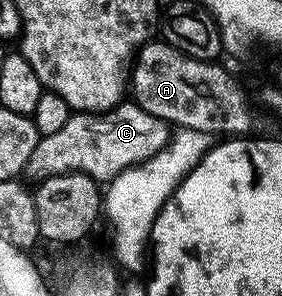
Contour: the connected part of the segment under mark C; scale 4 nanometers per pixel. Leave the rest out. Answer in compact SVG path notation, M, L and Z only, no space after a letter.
M122 102L109 112L73 112L66 124L55 134L47 134L38 139L35 150L29 159L28 175L40 182L49 176L58 176L68 172L82 172L98 182L114 180L120 172L134 168L137 164L159 154L171 142L171 128L165 121L147 114L137 104Z

